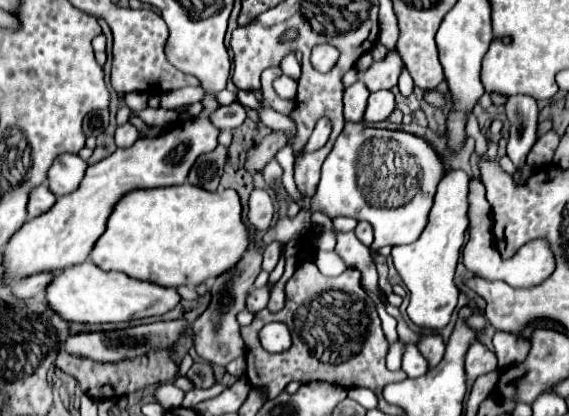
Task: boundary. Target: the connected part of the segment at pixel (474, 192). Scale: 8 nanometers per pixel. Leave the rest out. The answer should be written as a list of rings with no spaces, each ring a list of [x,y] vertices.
[[[473,179],[469,185],[469,234],[470,238],[462,250],[463,264],[475,275],[483,277],[487,281],[501,280],[513,287],[531,287],[541,283],[551,271],[553,271],[553,253],[545,241],[530,241],[523,245],[517,252],[517,258],[503,260],[499,257],[495,243],[493,243],[493,219],[491,219],[491,207],[485,199],[485,187],[481,181]]]

